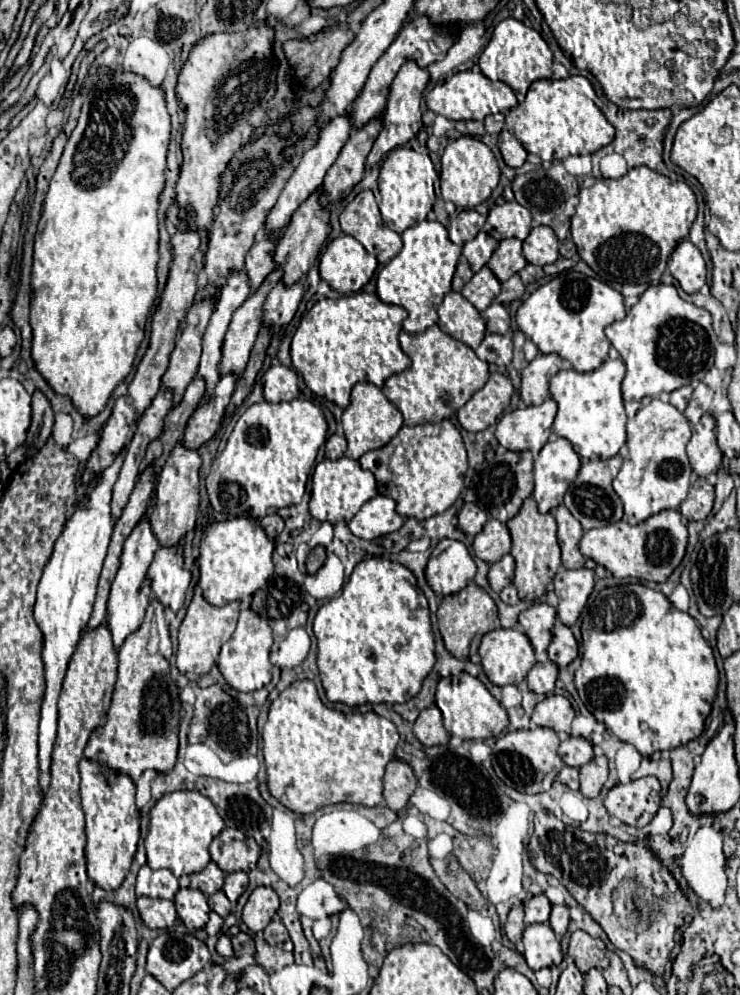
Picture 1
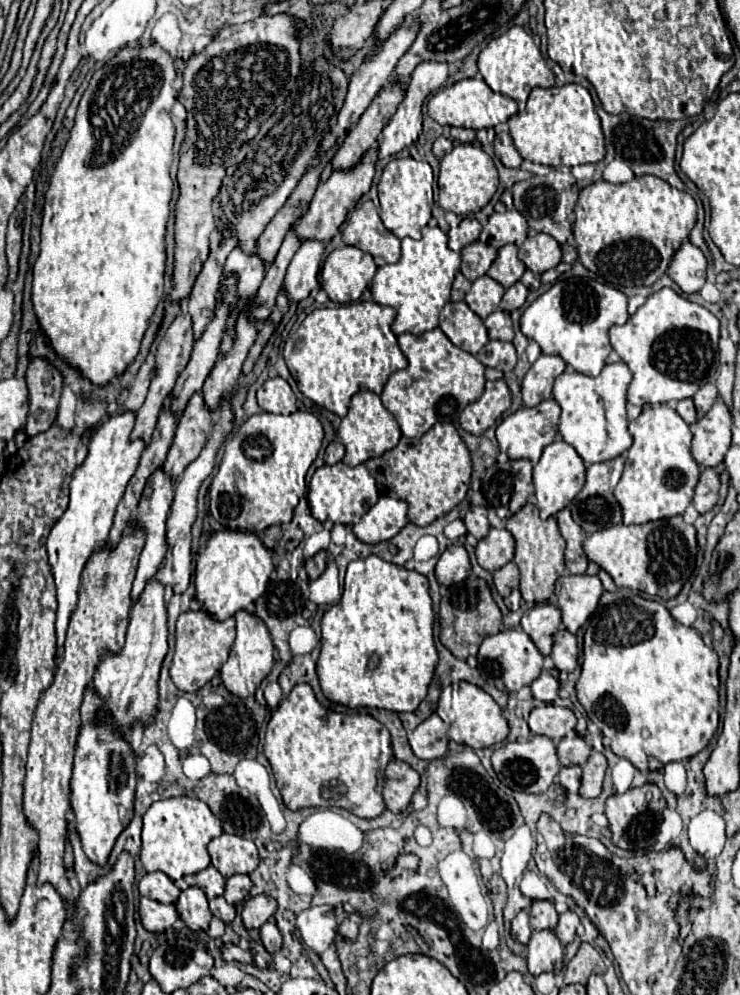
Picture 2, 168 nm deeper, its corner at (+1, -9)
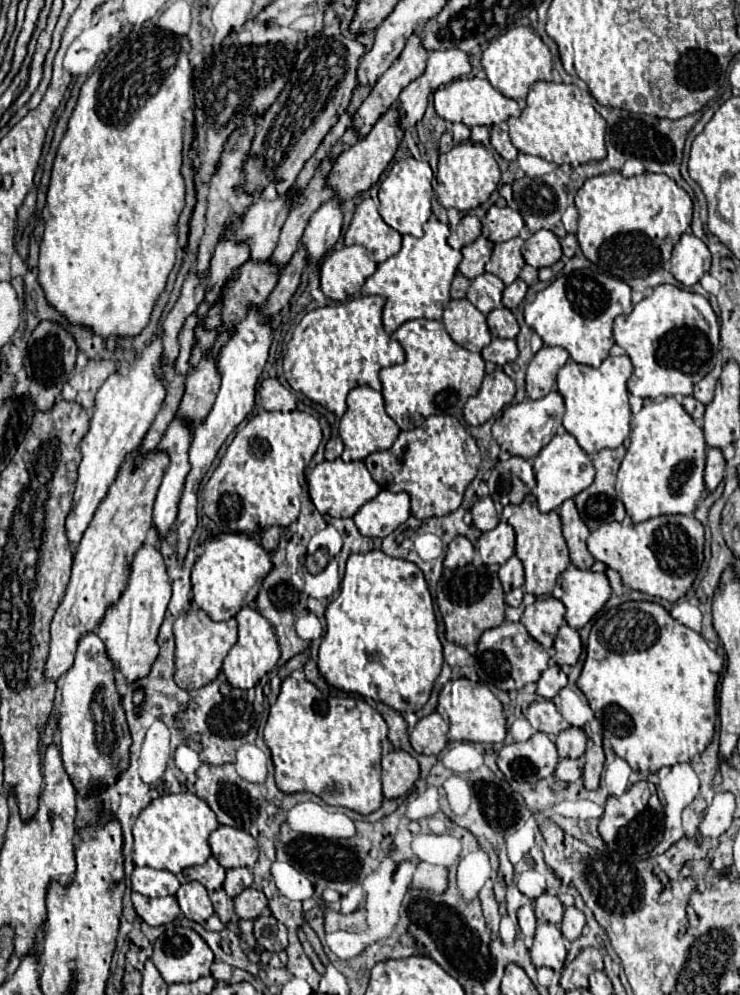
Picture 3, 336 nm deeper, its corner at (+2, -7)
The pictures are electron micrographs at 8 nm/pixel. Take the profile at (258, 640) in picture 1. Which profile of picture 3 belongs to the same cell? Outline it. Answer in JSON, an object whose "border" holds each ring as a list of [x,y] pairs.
{"border":[[[241,608],[235,616],[239,624],[239,640],[237,644],[229,650],[229,654],[223,660],[223,672],[229,680],[231,686],[237,686],[241,690],[253,688],[279,660],[279,644],[277,636],[273,632],[273,626],[255,610],[255,608]]]}

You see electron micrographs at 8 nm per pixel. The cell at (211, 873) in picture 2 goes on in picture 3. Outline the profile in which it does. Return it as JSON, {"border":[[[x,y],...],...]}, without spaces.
{"border":[[[211,856],[205,864],[201,866],[191,866],[185,868],[183,874],[179,873],[177,877],[183,876],[185,880],[197,880],[201,882],[209,892],[217,890],[223,886],[225,882],[225,868],[221,868],[221,864]]]}

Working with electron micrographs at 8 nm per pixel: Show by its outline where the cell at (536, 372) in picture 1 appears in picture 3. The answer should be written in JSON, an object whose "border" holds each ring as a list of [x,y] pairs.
{"border":[[[543,346],[533,360],[529,362],[527,368],[527,394],[529,398],[537,400],[541,396],[547,396],[553,388],[555,388],[555,376],[559,372],[559,368],[567,362],[569,352],[555,346]]]}

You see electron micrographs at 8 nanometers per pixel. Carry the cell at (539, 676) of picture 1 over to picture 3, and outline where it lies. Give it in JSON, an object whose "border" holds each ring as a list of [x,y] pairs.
{"border":[[[553,664],[541,674],[541,678],[537,682],[537,694],[551,700],[559,694],[559,690],[563,686],[567,686],[567,674],[557,664]]]}

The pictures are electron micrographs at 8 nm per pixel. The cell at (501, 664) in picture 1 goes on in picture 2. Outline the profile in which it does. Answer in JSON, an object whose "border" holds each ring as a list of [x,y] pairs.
{"border":[[[502,630],[494,636],[488,636],[480,644],[478,652],[478,670],[488,684],[494,684],[498,690],[510,694],[518,692],[522,686],[530,686],[542,670],[544,656],[538,652],[534,642],[524,630]]]}

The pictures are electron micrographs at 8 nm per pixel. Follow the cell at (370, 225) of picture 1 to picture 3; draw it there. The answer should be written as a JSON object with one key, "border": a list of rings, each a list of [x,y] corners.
{"border":[[[365,198],[345,232],[345,246],[359,244],[369,250],[375,262],[383,262],[389,256],[397,254],[401,248],[401,234],[387,226],[377,212],[377,206],[371,198]]]}

